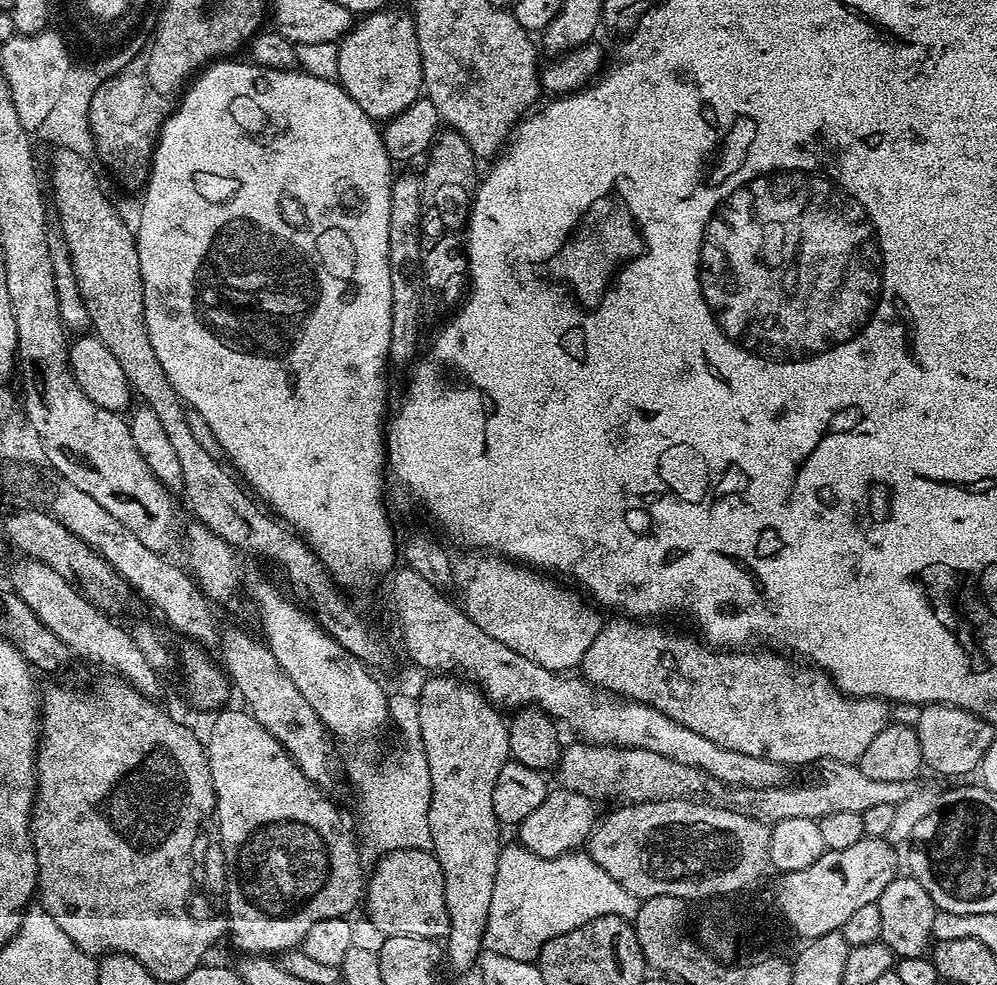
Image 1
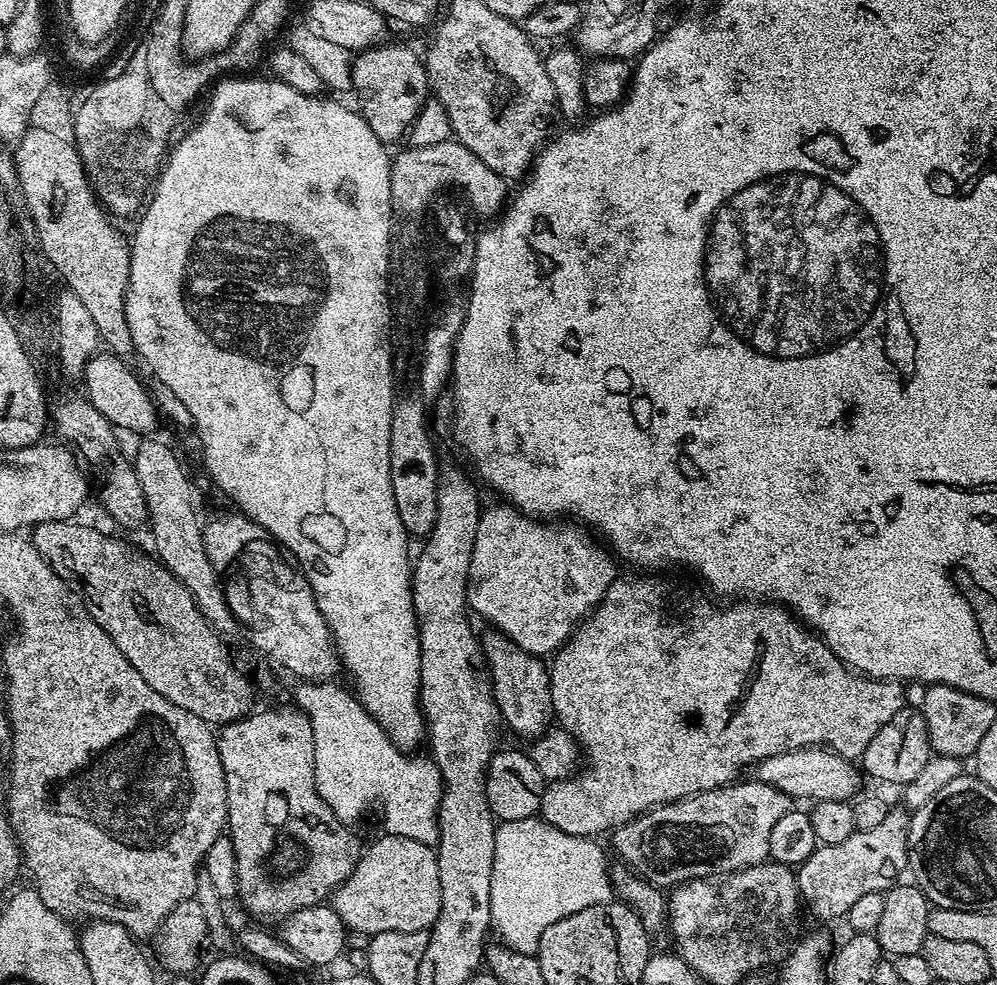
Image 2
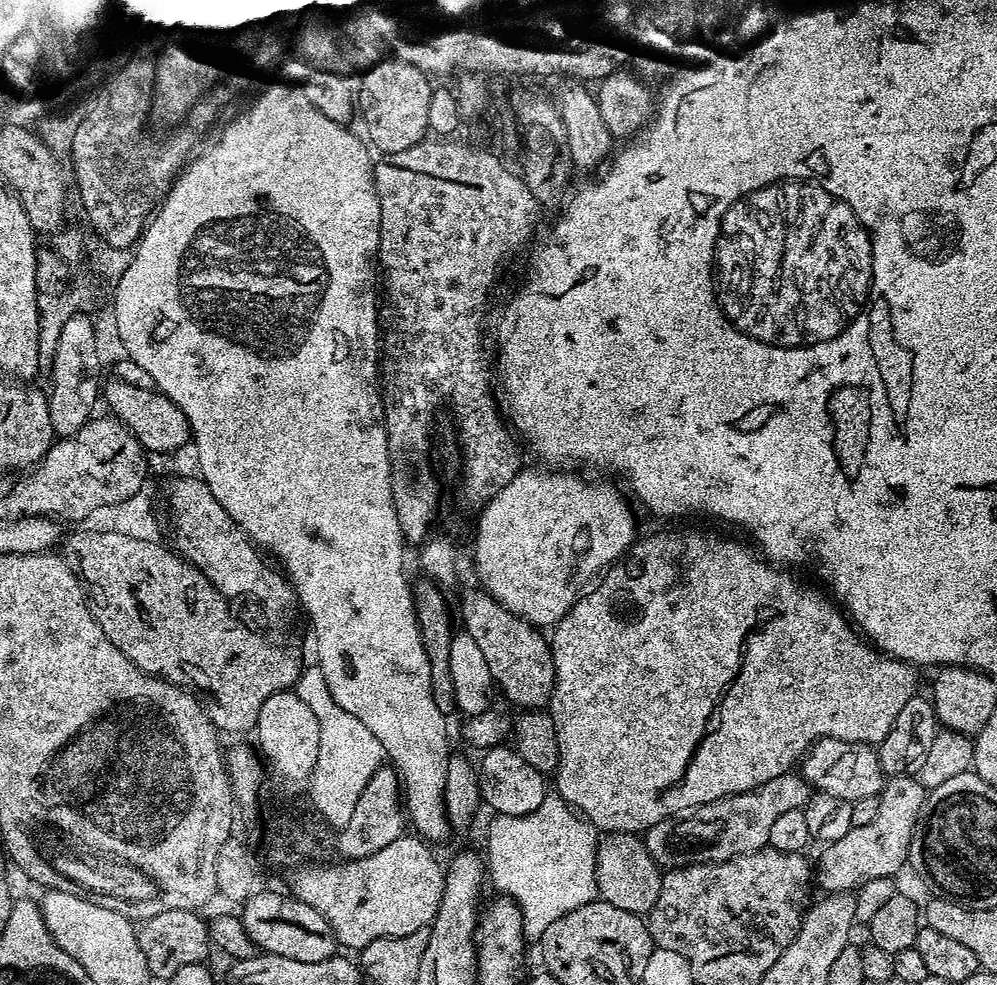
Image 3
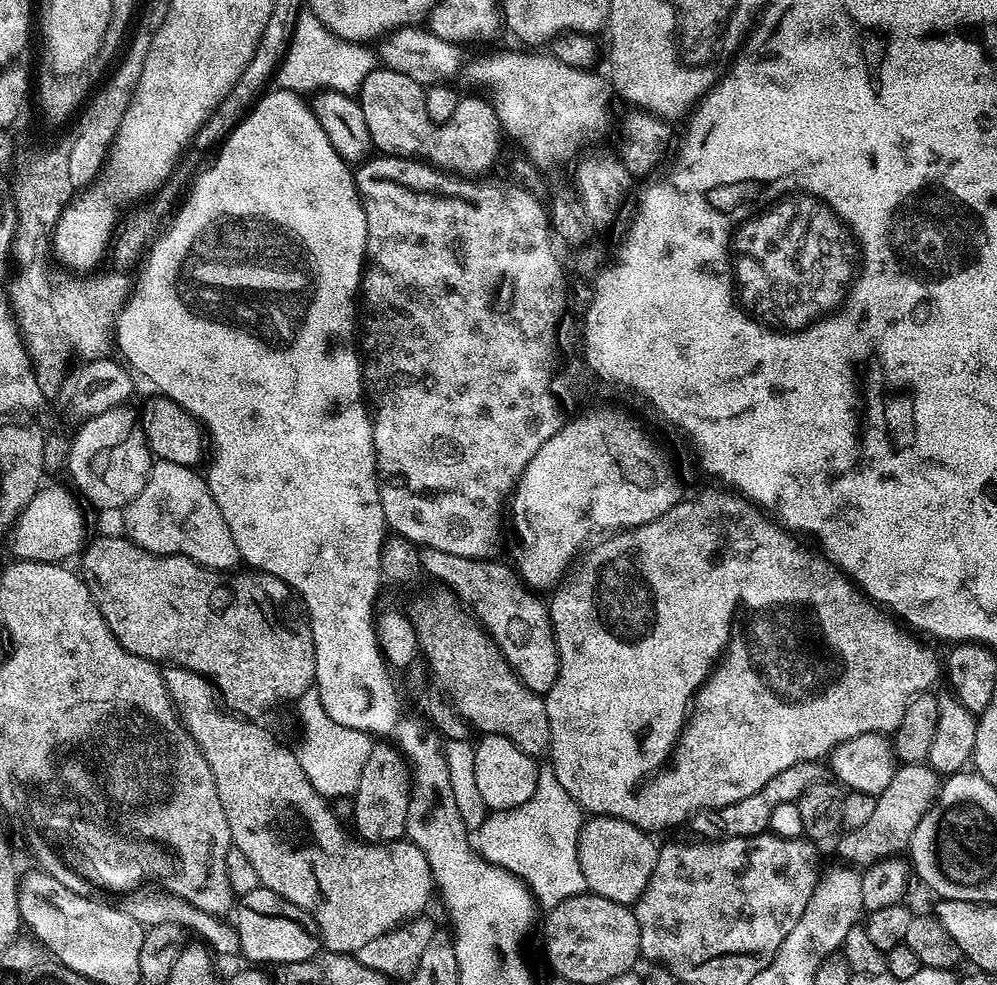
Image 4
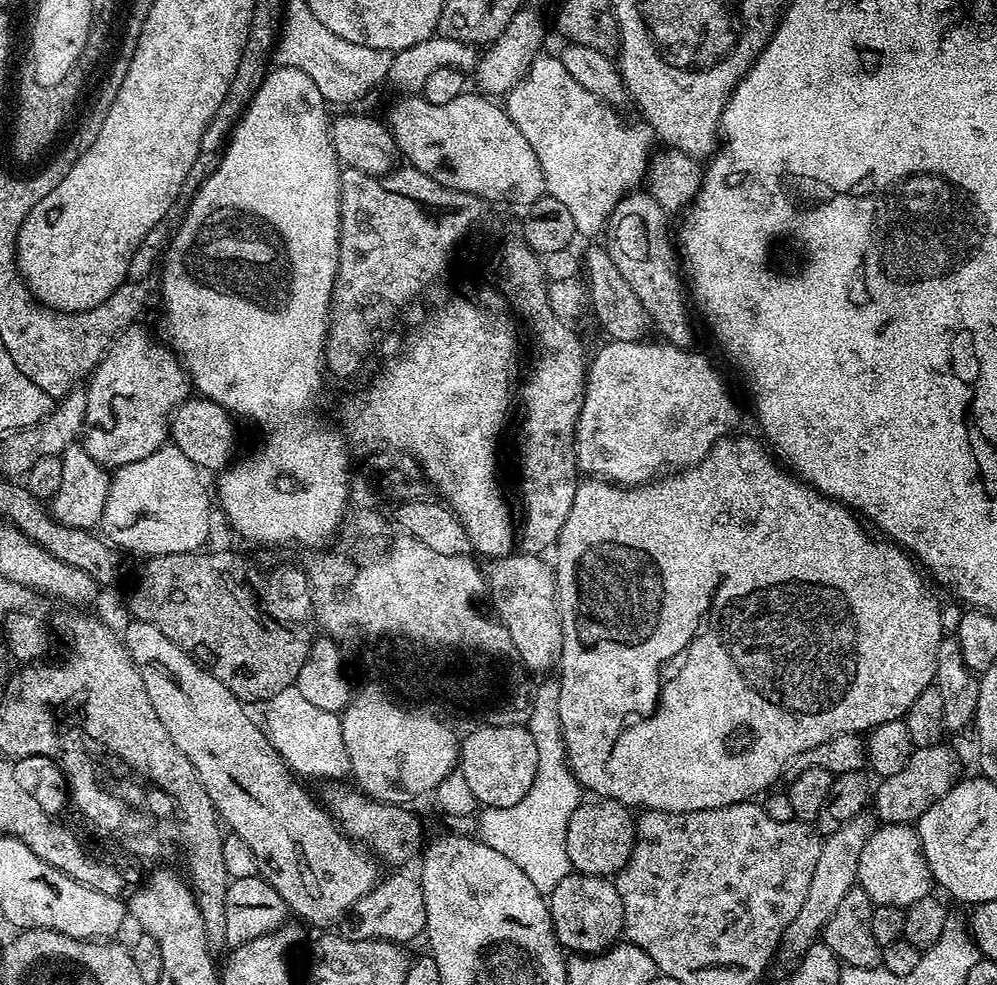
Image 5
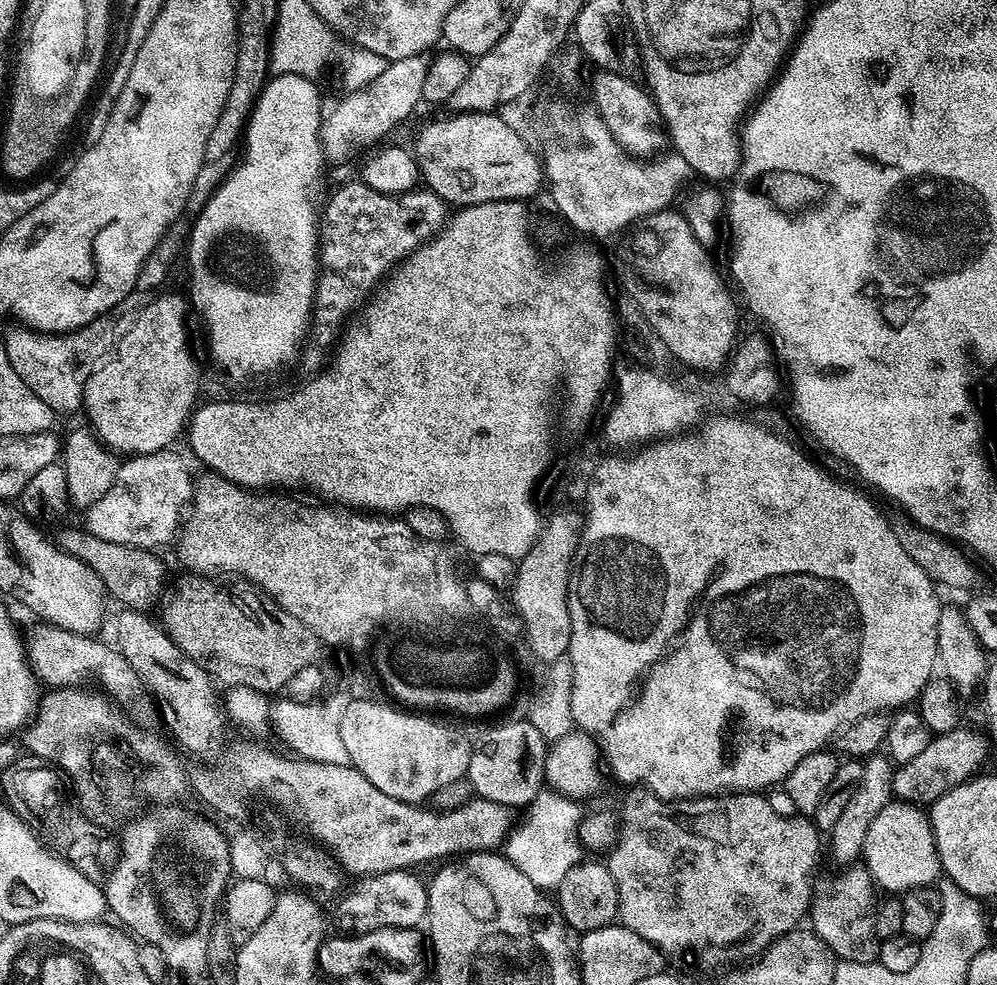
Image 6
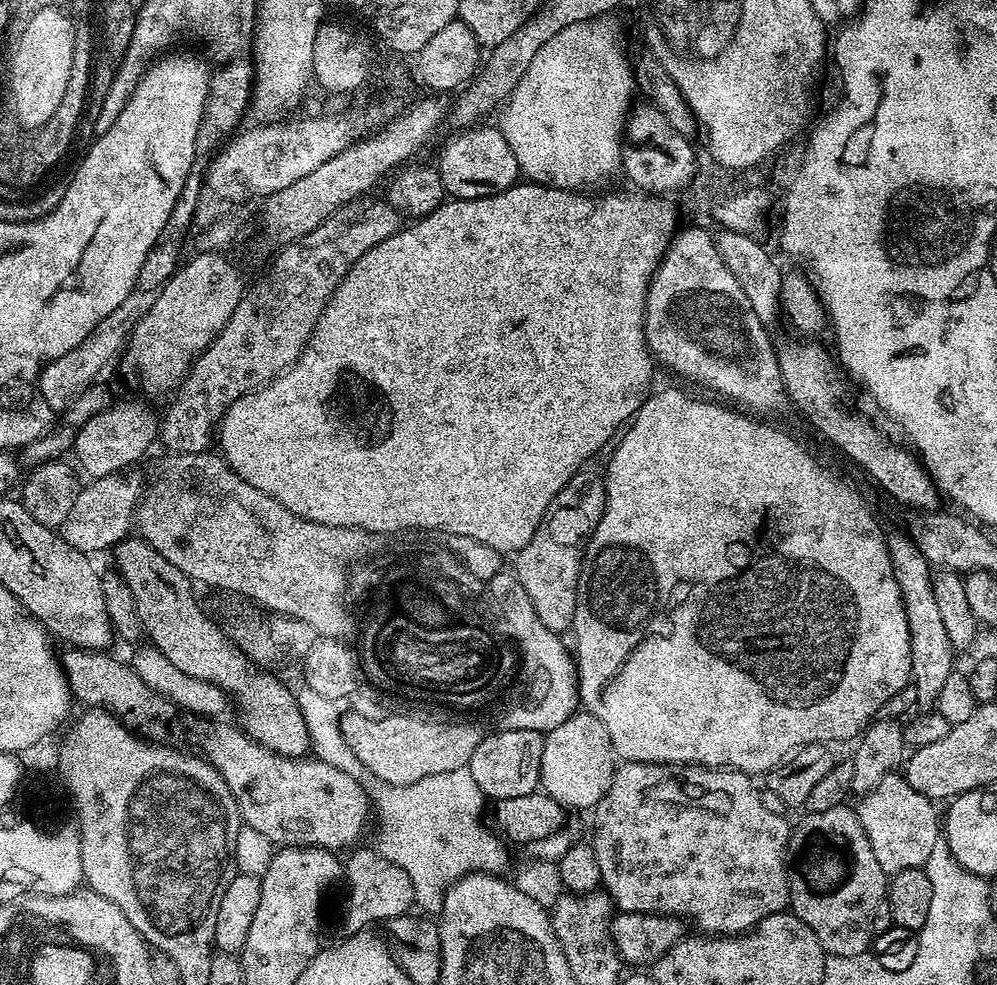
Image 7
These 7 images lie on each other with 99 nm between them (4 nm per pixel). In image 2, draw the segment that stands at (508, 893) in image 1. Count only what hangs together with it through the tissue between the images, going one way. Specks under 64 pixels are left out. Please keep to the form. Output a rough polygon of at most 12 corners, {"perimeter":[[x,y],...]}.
{"perimeter":[[497,823],[491,931],[542,932],[614,889],[595,839]]}

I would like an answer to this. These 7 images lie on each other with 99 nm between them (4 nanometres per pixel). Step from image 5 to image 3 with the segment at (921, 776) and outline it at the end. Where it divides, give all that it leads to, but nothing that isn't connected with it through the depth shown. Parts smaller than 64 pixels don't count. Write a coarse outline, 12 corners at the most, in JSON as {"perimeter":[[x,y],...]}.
{"perimeter":[[915,775],[893,776],[878,816],[823,845],[828,894],[892,878],[926,808]]}

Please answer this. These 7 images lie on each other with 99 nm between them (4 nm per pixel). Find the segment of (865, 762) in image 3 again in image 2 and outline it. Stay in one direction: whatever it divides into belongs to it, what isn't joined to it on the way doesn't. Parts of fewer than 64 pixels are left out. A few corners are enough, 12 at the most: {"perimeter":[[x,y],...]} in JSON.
{"perimeter":[[823,746],[755,765],[800,800],[851,801],[861,769]]}

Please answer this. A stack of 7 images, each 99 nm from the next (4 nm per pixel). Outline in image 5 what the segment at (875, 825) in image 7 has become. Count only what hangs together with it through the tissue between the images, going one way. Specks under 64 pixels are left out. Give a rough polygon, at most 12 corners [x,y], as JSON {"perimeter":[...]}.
{"perimeter":[[881,823],[856,879],[876,906],[934,892],[912,824]]}

